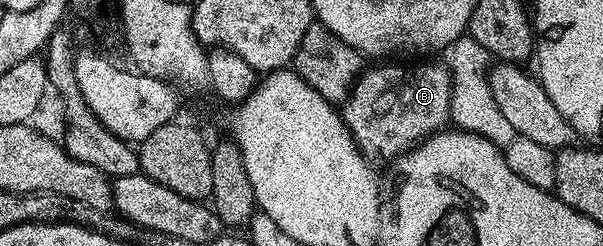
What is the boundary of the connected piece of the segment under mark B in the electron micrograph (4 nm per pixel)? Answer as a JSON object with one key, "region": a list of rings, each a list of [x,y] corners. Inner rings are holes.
{"region":[[[376,64],[373,65],[376,66],[373,70],[365,69],[357,78],[356,85],[342,103],[342,117],[361,154],[381,154],[384,158],[389,157],[388,159],[407,154],[431,134],[439,134],[449,125],[452,76],[443,64],[424,65],[428,64]]]}

